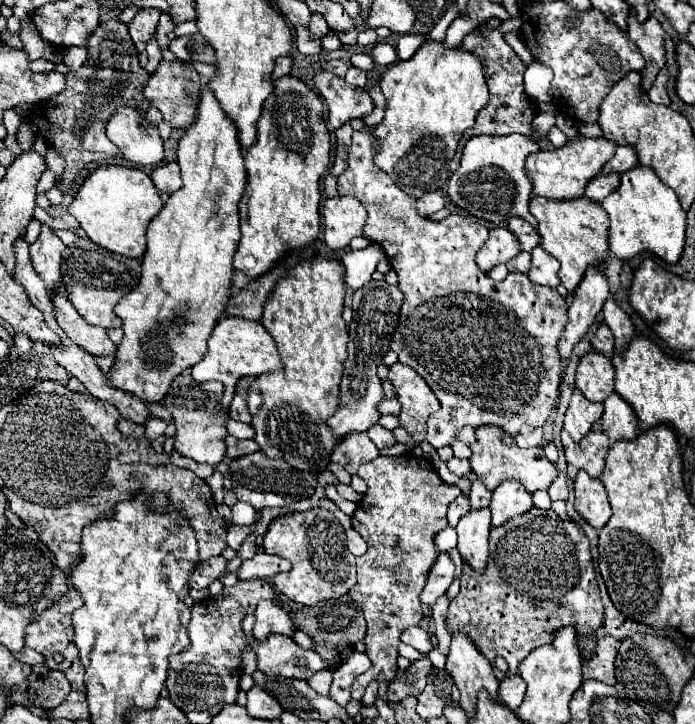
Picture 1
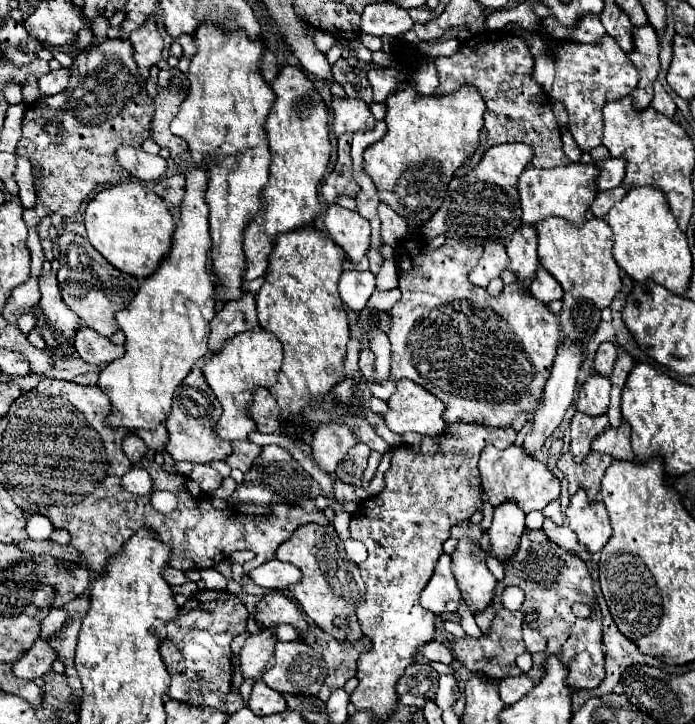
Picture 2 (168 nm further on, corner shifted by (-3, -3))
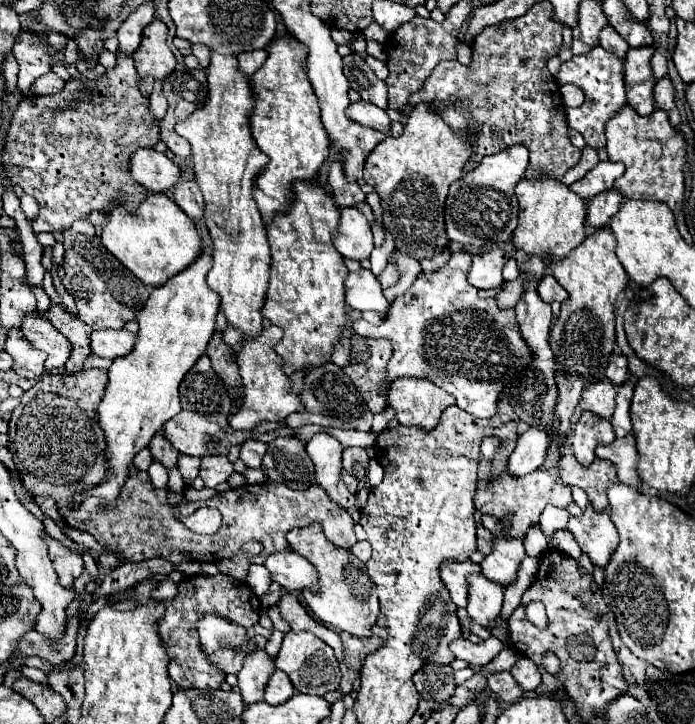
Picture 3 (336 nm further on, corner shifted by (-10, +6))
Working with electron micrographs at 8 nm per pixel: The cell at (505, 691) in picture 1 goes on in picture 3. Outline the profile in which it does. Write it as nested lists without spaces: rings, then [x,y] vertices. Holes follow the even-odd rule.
[[[522,657],[514,663],[514,667],[510,669],[512,677],[516,679],[516,683],[526,691],[534,691],[538,685],[540,685],[540,671],[538,667],[534,665],[534,661],[530,661],[528,657]]]

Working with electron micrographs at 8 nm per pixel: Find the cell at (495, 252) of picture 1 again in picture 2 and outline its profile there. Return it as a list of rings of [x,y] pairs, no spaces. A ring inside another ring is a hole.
[[[487,242],[477,266],[469,272],[469,280],[471,280],[471,284],[475,284],[479,288],[485,288],[507,266],[509,266],[509,258],[507,258],[505,246],[497,244],[497,242]]]

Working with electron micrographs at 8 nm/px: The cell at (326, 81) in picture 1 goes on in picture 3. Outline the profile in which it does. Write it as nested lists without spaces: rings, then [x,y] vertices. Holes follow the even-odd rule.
[[[358,101],[358,103],[350,103],[350,107],[346,109],[346,115],[350,119],[354,119],[356,123],[370,127],[370,129],[378,129],[382,133],[390,133],[390,117],[386,115],[384,109],[378,109],[376,105],[370,105],[368,101]]]

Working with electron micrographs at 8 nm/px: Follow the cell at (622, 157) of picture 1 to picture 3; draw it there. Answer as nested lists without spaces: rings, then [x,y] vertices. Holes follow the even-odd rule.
[[[600,161],[592,171],[588,171],[580,181],[572,183],[572,191],[576,191],[580,197],[584,199],[592,199],[594,195],[608,191],[614,187],[614,181],[618,177],[622,177],[624,173],[624,165],[622,163],[614,163],[614,161]]]

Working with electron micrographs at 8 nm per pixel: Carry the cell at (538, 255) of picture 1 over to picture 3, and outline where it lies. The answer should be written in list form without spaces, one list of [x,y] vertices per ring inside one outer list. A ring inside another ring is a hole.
[[[552,275],[542,277],[542,281],[538,285],[538,293],[546,303],[552,303],[552,301],[560,301],[562,303],[564,299],[568,299],[568,291]]]

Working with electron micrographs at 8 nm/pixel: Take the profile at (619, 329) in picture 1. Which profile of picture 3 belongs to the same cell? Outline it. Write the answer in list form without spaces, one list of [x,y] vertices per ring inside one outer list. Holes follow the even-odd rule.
[[[628,379],[624,385],[616,387],[618,395],[616,395],[616,409],[614,409],[614,415],[612,415],[612,425],[614,425],[616,437],[624,437],[632,429],[632,421],[630,421],[632,389],[634,389],[632,379]]]

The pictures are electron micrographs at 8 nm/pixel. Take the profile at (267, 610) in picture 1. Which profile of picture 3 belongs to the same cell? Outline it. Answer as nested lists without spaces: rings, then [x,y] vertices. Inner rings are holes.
[[[256,647],[246,655],[242,671],[238,673],[238,687],[244,699],[244,705],[264,699],[264,687],[270,675],[274,673],[274,669],[276,669],[274,657],[270,657],[264,649]]]

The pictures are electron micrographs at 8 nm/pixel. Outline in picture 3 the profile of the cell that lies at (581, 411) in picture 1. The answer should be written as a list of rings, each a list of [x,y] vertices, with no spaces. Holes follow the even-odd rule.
[[[582,411],[572,437],[572,451],[582,465],[590,465],[594,461],[594,449],[600,443],[612,443],[616,433],[610,425],[610,419],[602,419],[590,411]]]

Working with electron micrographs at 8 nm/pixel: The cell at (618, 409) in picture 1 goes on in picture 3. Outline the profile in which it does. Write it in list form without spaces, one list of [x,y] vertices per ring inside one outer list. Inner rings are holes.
[[[628,433],[626,437],[616,439],[610,445],[598,445],[596,457],[614,463],[616,469],[618,469],[620,481],[624,481],[624,483],[628,483],[628,485],[632,485],[636,489],[642,487],[642,479],[638,477],[638,471],[636,471],[638,451],[636,451],[634,433]]]

